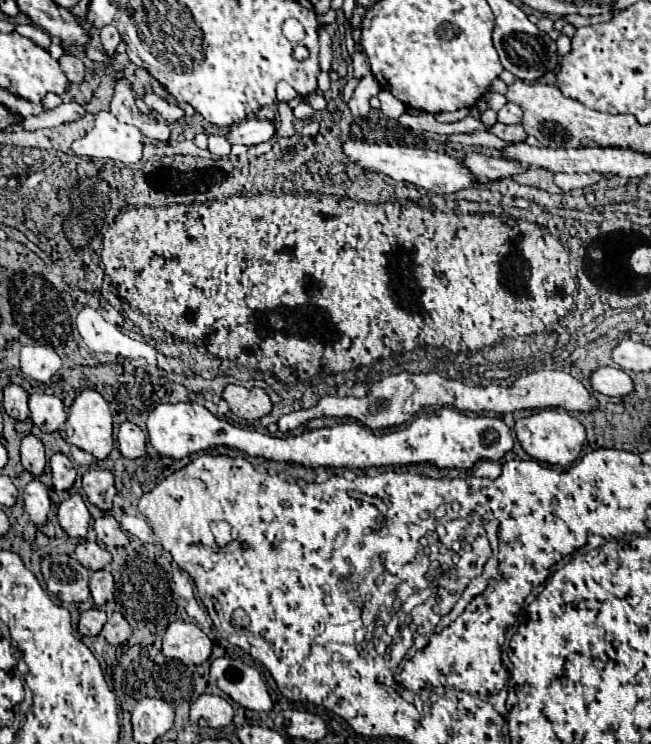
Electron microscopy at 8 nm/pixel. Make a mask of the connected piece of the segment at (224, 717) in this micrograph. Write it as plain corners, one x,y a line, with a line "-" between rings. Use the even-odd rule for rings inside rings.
202,694
190,706
190,720
196,722
200,728
224,728
232,724
232,716
232,706
224,698
212,694

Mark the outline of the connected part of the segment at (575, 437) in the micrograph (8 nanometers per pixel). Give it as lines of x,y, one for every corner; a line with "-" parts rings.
536,410
530,416
516,420
516,438
524,452
538,462
566,466
580,456
586,432
584,426
564,410

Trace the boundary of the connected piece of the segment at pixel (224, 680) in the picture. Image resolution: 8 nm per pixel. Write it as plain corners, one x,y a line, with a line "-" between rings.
216,658
210,664
210,676
216,686
236,704
256,712
266,712
272,708
270,694
258,670
252,666
246,666
240,660
232,658

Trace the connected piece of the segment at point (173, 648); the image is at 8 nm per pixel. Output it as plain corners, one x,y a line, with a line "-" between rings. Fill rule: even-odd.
172,622
162,638
162,654
182,664
202,664
212,652
210,638
190,622

